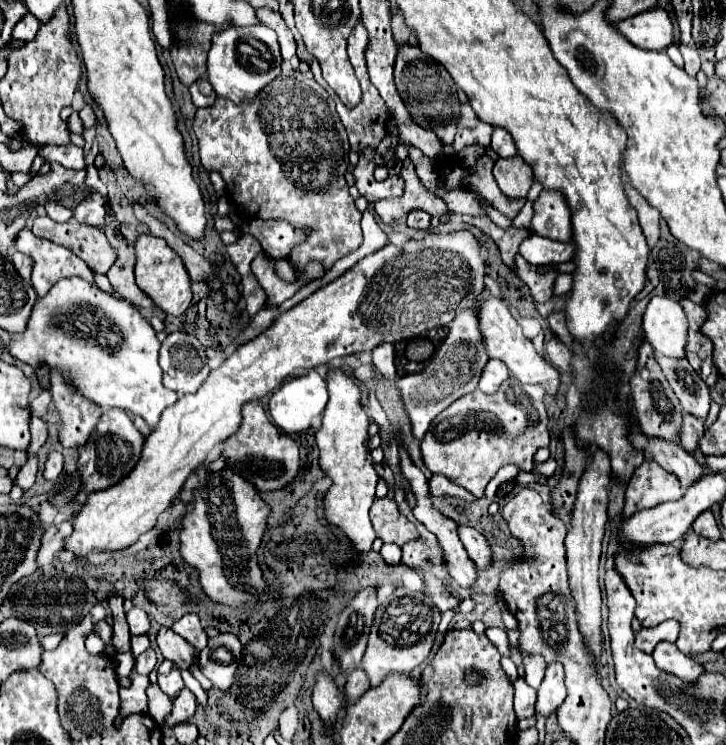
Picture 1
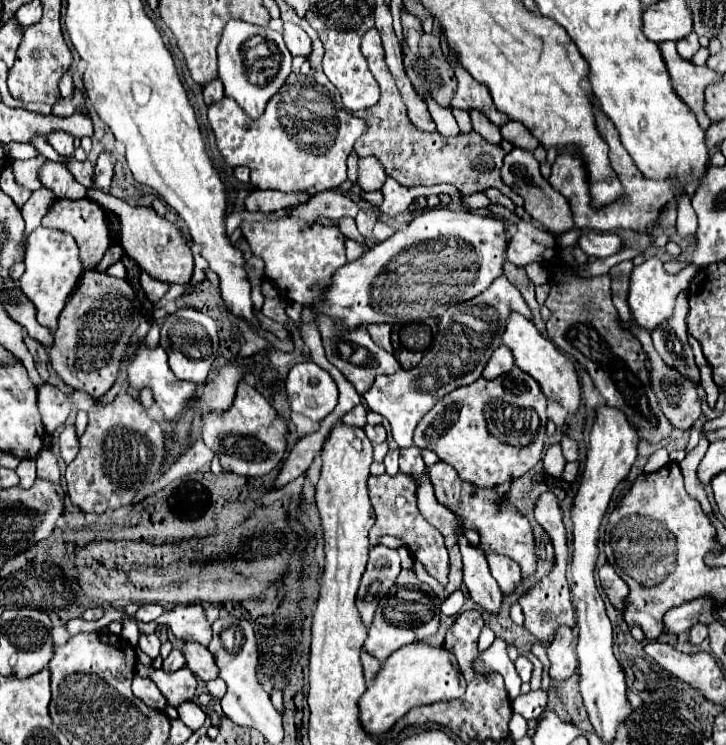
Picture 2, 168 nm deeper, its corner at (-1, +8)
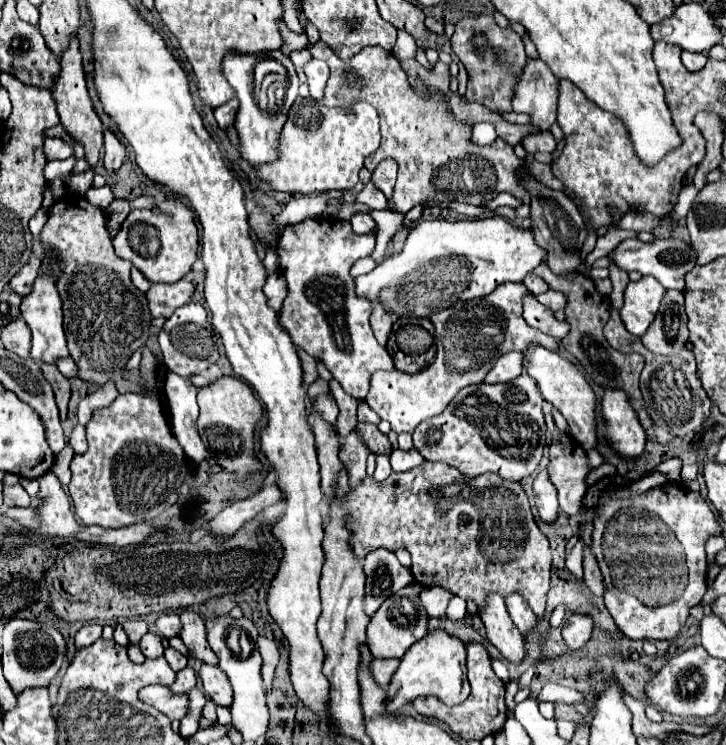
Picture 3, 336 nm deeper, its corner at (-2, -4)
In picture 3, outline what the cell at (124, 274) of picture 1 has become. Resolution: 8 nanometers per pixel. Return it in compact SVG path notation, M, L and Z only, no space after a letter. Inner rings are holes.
M183 278L175 284L151 284L145 298L153 318L159 318L159 316L169 318L179 306L189 302L193 290L195 288L189 278Z

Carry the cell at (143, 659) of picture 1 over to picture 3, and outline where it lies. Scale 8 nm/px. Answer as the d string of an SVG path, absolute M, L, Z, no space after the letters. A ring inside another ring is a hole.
M145 634L139 642L141 652L145 654L145 658L159 658L163 656L163 646L161 646L161 638L157 634Z

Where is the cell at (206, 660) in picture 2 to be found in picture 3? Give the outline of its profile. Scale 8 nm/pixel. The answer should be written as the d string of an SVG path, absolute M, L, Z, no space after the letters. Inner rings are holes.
M203 664L201 670L199 670L199 678L201 678L201 682L203 682L205 694L207 694L215 704L231 706L233 690L231 690L231 684L229 684L227 674L225 674L223 670L219 670L217 666L207 666L207 664Z

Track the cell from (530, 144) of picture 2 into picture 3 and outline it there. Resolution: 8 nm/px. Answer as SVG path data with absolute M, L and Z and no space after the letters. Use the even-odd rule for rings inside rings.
M535 132L535 134L527 134L523 140L521 140L523 148L529 152L529 154L537 154L537 152L553 152L557 148L557 142L553 140L551 132Z

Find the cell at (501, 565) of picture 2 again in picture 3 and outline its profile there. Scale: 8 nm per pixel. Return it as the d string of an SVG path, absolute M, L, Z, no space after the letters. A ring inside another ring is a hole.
M511 592L509 596L505 596L505 604L507 604L507 612L511 614L515 626L521 630L521 634L525 634L535 624L537 616L531 612L529 604L519 592Z

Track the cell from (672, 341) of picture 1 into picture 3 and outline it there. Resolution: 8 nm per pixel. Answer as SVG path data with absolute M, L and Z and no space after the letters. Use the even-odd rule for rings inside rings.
M643 276L639 282L627 284L621 320L631 334L643 336L649 330L665 292L667 290L653 276Z

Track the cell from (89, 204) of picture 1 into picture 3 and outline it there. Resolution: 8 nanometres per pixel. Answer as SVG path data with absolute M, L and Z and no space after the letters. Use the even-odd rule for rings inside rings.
M109 130L105 132L105 158L103 158L103 166L109 174L117 172L125 160L127 152L125 146L119 144L119 140L115 138L115 134L111 134Z

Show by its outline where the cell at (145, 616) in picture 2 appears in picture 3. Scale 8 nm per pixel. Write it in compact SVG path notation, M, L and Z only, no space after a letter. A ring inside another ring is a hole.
M165 614L165 616L159 616L155 620L155 626L157 626L157 632L163 636L163 638L171 638L171 636L177 636L179 634L179 626L181 626L181 620L177 614Z

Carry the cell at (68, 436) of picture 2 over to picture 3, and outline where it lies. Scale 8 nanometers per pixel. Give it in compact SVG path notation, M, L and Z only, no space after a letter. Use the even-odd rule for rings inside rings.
M75 426L71 436L69 436L69 444L73 448L75 454L81 454L81 452L87 452L87 440L85 440L85 428L83 426Z

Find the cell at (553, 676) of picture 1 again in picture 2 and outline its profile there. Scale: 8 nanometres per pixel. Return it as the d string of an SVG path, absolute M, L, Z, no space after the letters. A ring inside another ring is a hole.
M562 626L556 632L556 636L554 636L554 640L548 648L548 658L550 658L550 664L552 664L550 666L550 676L554 680L562 682L562 680L566 680L574 674L576 656L574 656L574 646L572 644L576 642L576 636L578 636L576 626L574 628Z

